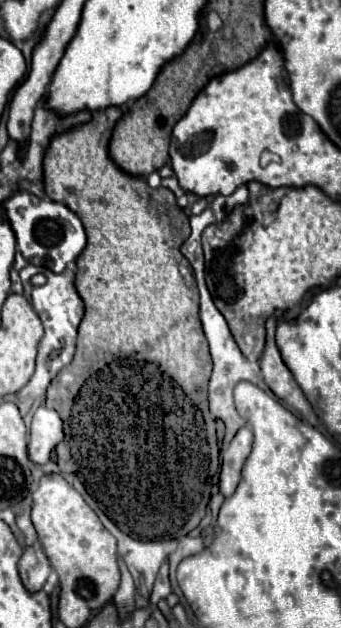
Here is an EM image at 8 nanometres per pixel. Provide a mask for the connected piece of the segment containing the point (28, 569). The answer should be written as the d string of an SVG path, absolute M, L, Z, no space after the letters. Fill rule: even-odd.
M31 545L25 547L21 559L19 559L19 575L23 579L23 585L29 591L39 591L47 577L51 573L51 563L47 559L47 555L41 551L41 545Z

